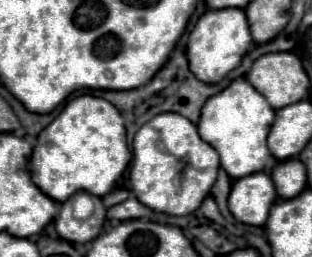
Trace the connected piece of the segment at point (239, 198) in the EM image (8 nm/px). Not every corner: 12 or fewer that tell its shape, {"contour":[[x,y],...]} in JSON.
{"contour":[[270,175],[234,181],[234,219],[262,227],[276,191]]}

